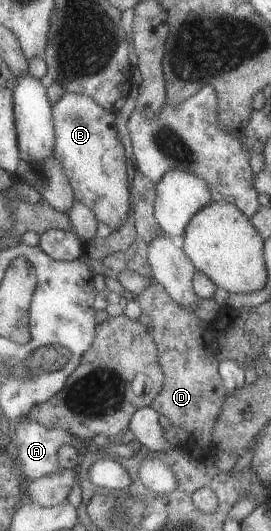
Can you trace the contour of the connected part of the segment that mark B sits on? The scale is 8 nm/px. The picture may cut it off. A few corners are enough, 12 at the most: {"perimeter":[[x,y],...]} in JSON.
{"perimeter":[[84,94],[51,105],[53,157],[109,230],[130,215],[114,113]]}

